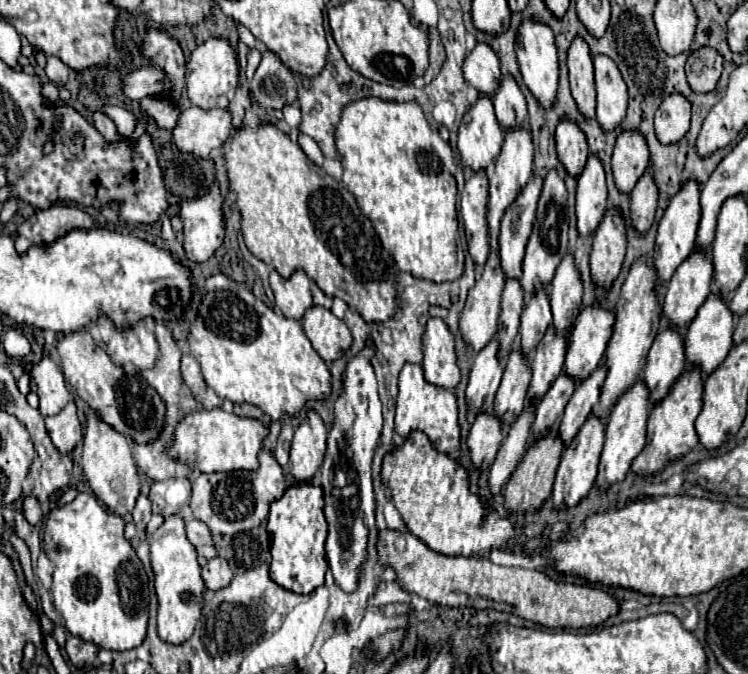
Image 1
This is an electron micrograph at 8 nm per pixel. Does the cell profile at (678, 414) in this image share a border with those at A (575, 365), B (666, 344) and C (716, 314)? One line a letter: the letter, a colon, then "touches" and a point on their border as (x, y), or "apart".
A: apart
B: touches (670, 388)
C: touches (698, 370)

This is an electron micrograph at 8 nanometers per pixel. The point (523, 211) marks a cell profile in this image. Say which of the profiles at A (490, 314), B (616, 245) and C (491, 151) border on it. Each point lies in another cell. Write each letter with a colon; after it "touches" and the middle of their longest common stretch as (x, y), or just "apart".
A: touches (500, 266)
B: apart
C: apart

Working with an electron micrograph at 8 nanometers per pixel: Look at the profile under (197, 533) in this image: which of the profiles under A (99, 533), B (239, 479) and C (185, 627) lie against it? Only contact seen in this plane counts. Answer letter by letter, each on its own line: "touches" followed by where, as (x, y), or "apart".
A: apart
B: touches (206, 526)
C: touches (189, 540)

